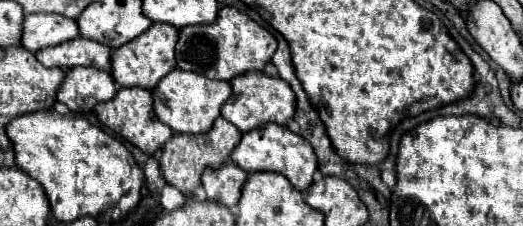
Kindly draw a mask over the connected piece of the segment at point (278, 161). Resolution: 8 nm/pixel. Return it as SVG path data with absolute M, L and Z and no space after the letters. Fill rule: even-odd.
M266 123L262 127L256 127L252 131L242 133L242 139L234 147L230 159L240 169L244 169L246 173L254 173L254 171L280 173L302 193L306 191L306 187L310 187L312 175L318 169L318 161L316 161L314 149L310 145L306 145L306 141L300 135L288 131L284 125L278 125L278 123Z

